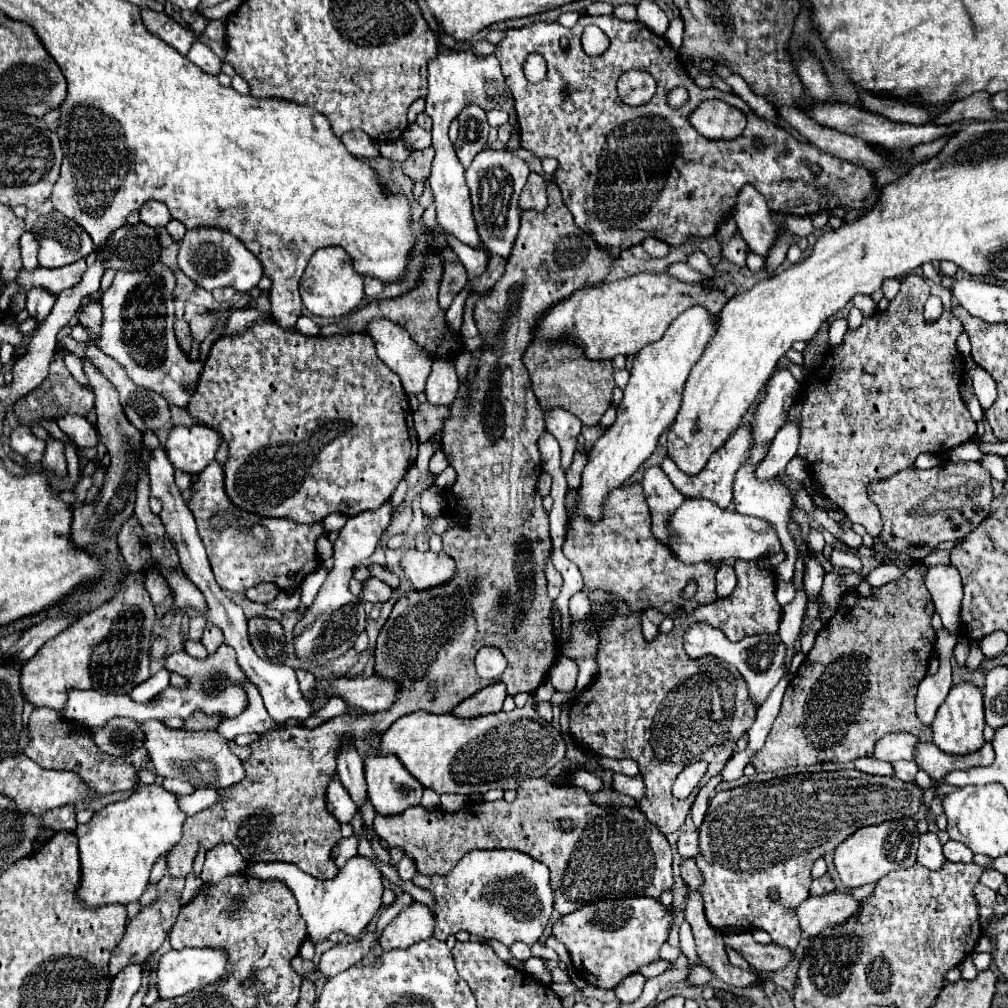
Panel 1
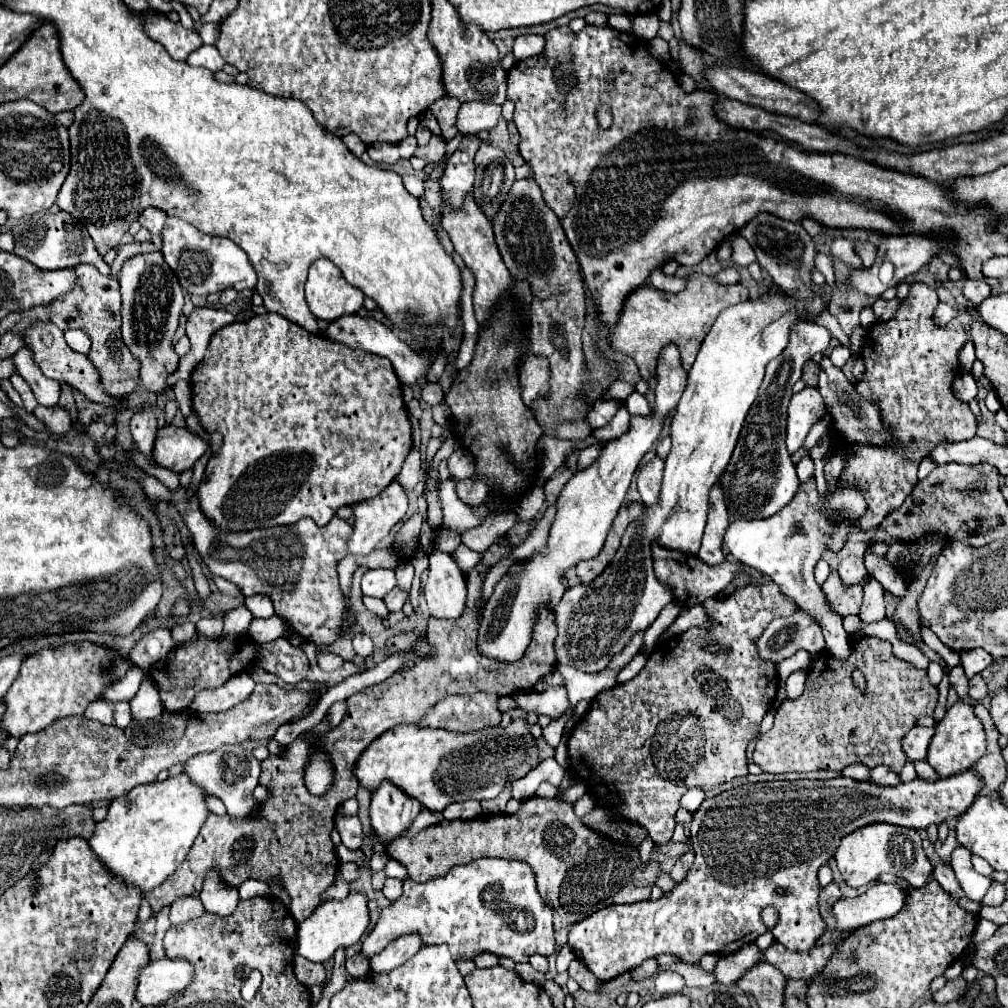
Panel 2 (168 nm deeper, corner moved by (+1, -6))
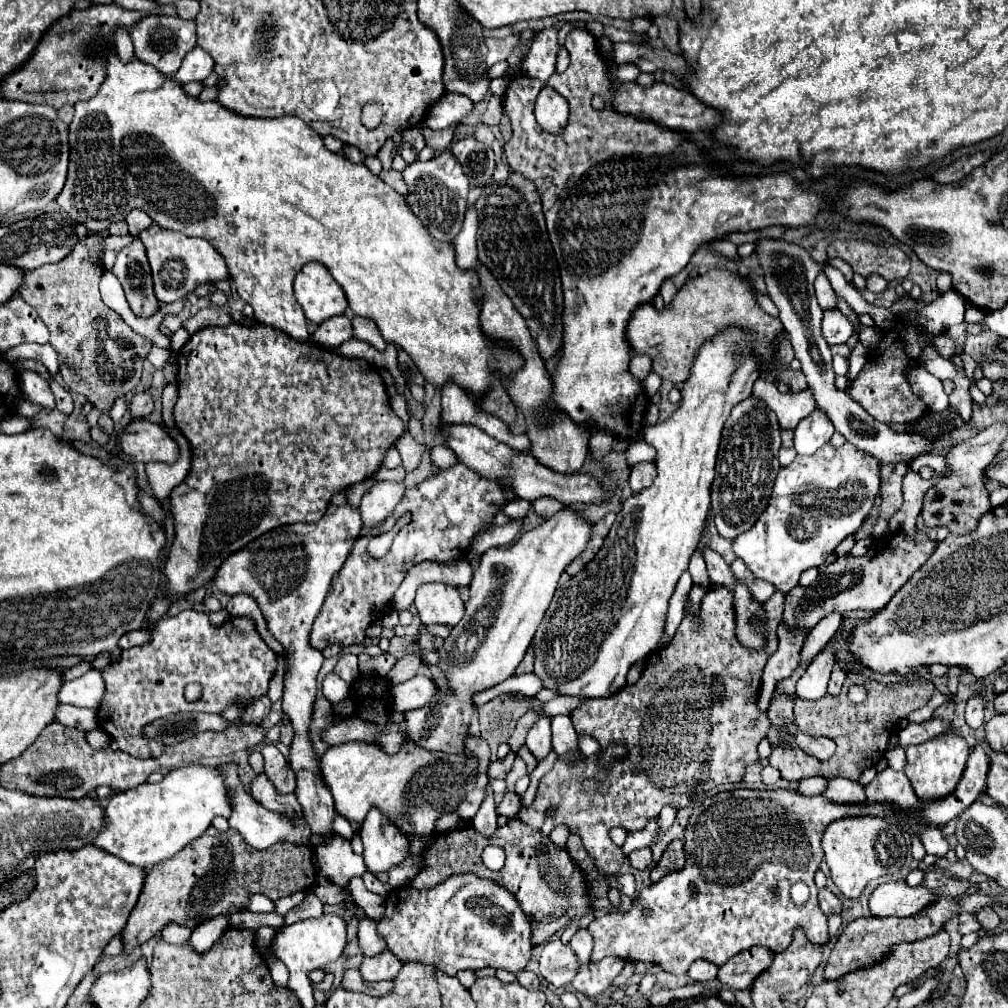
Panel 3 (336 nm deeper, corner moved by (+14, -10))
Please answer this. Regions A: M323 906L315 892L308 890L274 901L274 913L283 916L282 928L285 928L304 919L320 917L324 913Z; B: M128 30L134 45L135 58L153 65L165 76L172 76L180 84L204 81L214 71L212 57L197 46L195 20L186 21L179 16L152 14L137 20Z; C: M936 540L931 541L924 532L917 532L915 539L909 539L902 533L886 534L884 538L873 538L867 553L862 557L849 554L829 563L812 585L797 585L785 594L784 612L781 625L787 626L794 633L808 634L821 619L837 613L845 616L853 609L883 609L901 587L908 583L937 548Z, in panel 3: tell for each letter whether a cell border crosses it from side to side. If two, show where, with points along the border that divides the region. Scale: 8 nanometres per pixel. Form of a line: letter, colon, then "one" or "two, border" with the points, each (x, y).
A: two, border (307, 892), (302, 900), (283, 916)
B: two, border (196, 46), (182, 59), (176, 71), (171, 75)
C: one

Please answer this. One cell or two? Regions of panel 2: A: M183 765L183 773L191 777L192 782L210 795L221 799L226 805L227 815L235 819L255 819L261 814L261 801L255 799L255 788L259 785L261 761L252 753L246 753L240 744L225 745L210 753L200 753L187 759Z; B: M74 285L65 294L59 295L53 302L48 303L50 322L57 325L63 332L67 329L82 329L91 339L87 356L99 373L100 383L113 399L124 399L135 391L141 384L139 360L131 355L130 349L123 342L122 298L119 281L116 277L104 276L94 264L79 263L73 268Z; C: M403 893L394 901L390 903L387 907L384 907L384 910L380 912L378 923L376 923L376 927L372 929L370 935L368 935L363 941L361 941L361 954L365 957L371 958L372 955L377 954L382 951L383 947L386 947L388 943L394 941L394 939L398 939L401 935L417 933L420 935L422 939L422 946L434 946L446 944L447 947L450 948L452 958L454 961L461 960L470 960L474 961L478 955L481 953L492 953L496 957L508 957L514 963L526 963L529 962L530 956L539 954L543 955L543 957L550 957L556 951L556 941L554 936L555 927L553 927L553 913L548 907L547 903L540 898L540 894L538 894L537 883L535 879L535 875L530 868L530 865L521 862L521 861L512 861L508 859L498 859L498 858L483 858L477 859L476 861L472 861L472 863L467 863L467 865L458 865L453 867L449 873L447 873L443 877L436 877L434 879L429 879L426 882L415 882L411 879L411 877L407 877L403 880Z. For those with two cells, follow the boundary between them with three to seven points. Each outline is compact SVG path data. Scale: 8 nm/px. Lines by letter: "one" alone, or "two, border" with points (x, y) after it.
A: one
B: one
C: one

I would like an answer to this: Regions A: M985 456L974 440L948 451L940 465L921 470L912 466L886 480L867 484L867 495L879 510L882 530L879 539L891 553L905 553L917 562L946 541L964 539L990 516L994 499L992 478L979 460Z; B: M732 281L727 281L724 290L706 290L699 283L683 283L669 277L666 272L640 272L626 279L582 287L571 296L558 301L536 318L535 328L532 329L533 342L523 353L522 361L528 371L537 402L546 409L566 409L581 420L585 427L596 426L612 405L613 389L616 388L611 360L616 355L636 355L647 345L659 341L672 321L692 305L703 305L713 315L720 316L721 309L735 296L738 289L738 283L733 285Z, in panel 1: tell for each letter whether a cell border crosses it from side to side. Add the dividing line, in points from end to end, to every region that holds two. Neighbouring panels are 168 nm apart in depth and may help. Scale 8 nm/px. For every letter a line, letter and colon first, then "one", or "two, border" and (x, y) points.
A: two, border (945, 458), (954, 461), (975, 460), (977, 462)
B: two, border (533, 341), (540, 339), (551, 344), (568, 340), (575, 343), (588, 359), (611, 359)

